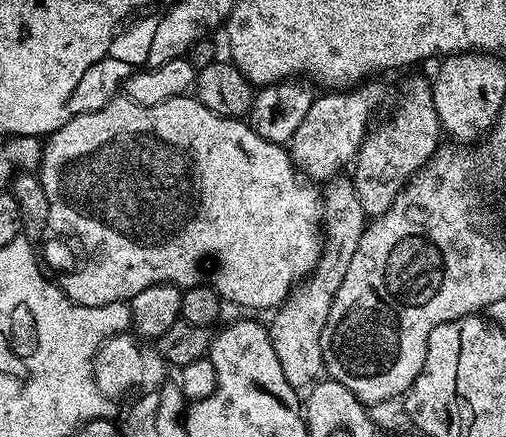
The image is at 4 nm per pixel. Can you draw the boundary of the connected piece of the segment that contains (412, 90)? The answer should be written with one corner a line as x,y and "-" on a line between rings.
407,79
405,95
402,96
397,111
378,130
373,128
366,133
352,167
354,170
353,174
351,173
351,181
366,215
376,216
387,212
394,196
400,194
406,182
425,167
442,142
443,131
439,116
435,112
430,79

